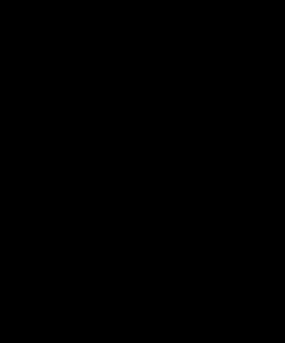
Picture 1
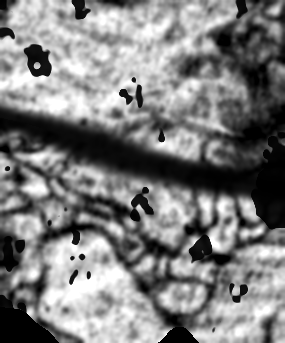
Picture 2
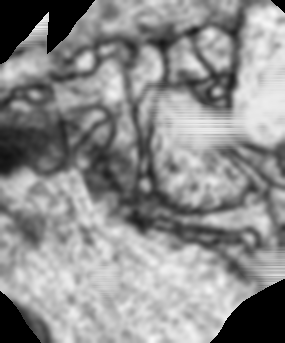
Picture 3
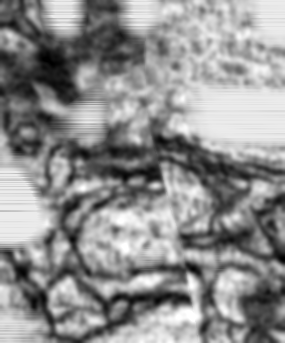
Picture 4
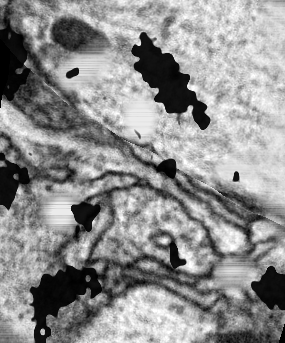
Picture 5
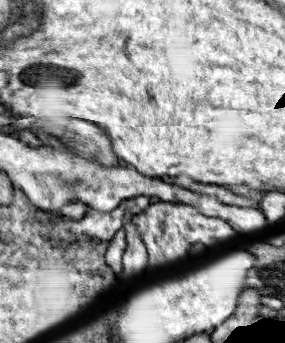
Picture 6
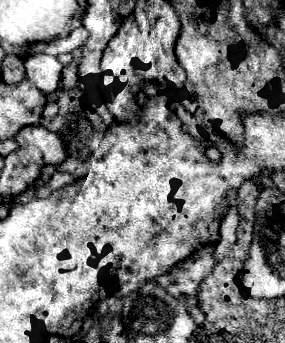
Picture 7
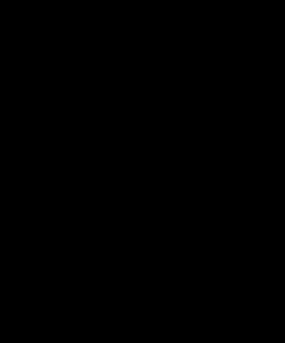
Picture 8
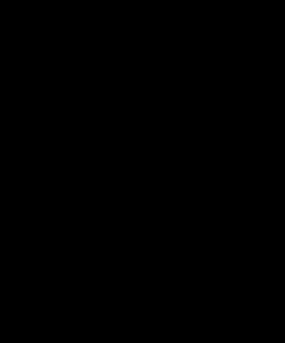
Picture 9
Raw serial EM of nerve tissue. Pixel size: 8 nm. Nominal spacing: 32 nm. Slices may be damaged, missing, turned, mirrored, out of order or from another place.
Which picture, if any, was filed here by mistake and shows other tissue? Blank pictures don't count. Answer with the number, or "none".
7

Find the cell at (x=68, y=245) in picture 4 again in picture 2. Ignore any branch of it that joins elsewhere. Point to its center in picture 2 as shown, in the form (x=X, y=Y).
(x=222, y=237)

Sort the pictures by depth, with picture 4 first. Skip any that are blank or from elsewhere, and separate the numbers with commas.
4, 3, 2, 5, 6

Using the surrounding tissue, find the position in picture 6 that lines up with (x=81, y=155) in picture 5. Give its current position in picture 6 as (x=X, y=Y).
(x=90, y=183)

